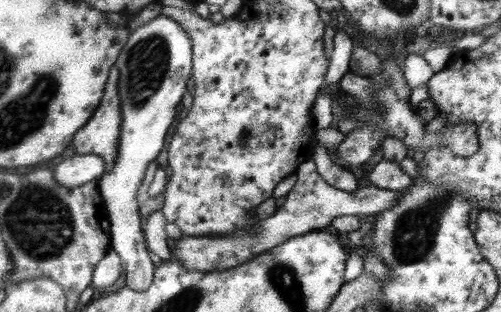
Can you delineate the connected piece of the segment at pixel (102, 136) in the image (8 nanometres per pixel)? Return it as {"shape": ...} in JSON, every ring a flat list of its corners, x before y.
{"shape":[[113,65,109,70,109,77,104,89,103,97,97,105,97,109,87,122,79,128,77,133,73,134,71,147,77,154,88,154,101,156,106,162,106,169,109,171,112,168,112,163,117,156,118,139,121,131,121,100,119,98,119,69]]}

